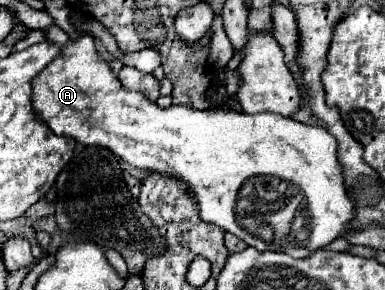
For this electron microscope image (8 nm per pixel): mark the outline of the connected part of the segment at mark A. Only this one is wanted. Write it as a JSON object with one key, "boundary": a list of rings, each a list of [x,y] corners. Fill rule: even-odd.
{"boundary":[[[84,32],[76,42],[68,42],[68,46],[62,48],[62,54],[56,60],[52,60],[52,64],[48,64],[48,68],[44,68],[44,72],[40,72],[40,76],[36,76],[36,80],[32,80],[32,104],[36,104],[36,114],[40,116],[40,120],[44,120],[52,128],[52,132],[56,132],[58,136],[70,136],[86,146],[106,148],[114,156],[122,158],[124,162],[128,162],[130,166],[134,166],[142,172],[158,172],[158,174],[170,176],[174,180],[186,182],[188,196],[198,204],[202,220],[238,236],[248,246],[254,246],[260,252],[276,250],[276,252],[292,254],[294,258],[304,258],[306,254],[310,254],[318,248],[324,248],[328,242],[338,238],[348,228],[348,220],[352,218],[352,202],[348,200],[348,194],[344,192],[344,180],[340,176],[340,164],[336,160],[336,140],[330,136],[330,132],[326,128],[308,126],[294,118],[284,118],[280,114],[246,114],[246,112],[236,112],[230,108],[196,110],[196,108],[188,108],[188,106],[170,106],[164,110],[158,104],[144,98],[144,94],[122,88],[122,84],[112,74],[108,64],[98,56],[96,46],[94,46],[94,36],[90,32]]]}

